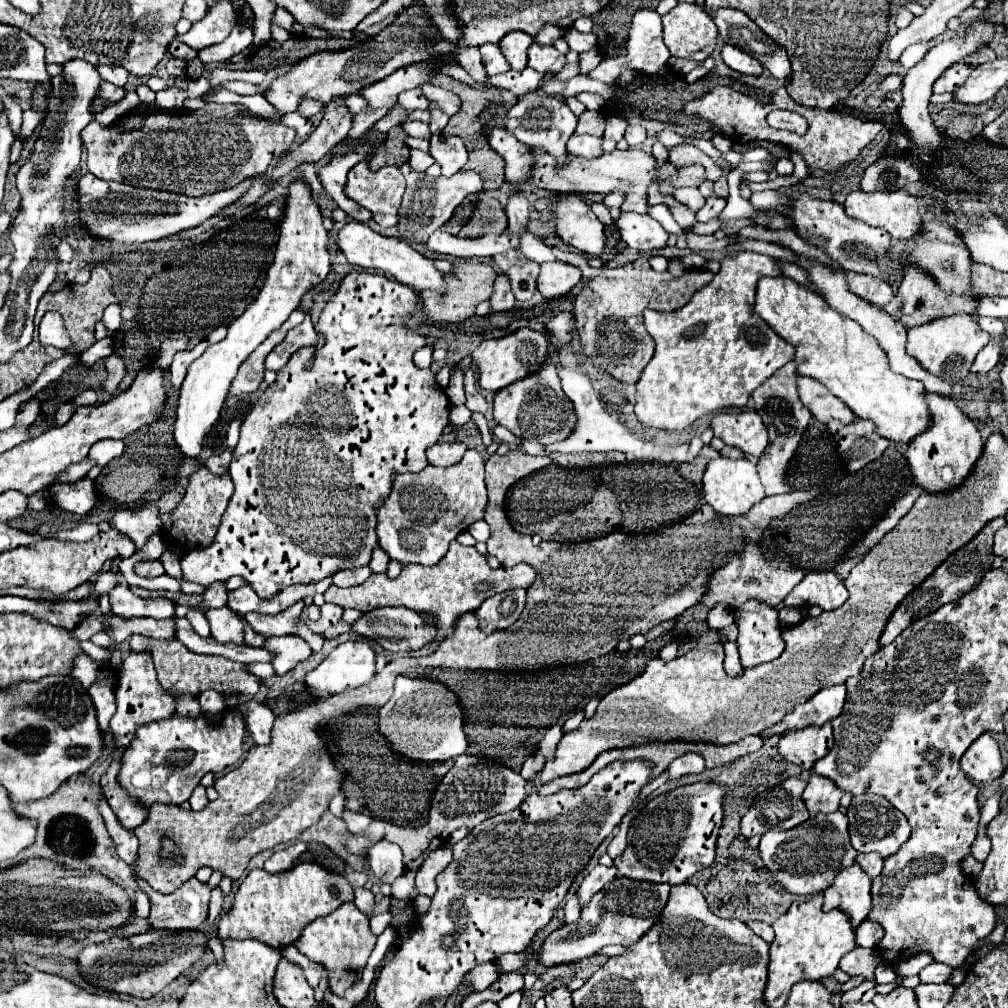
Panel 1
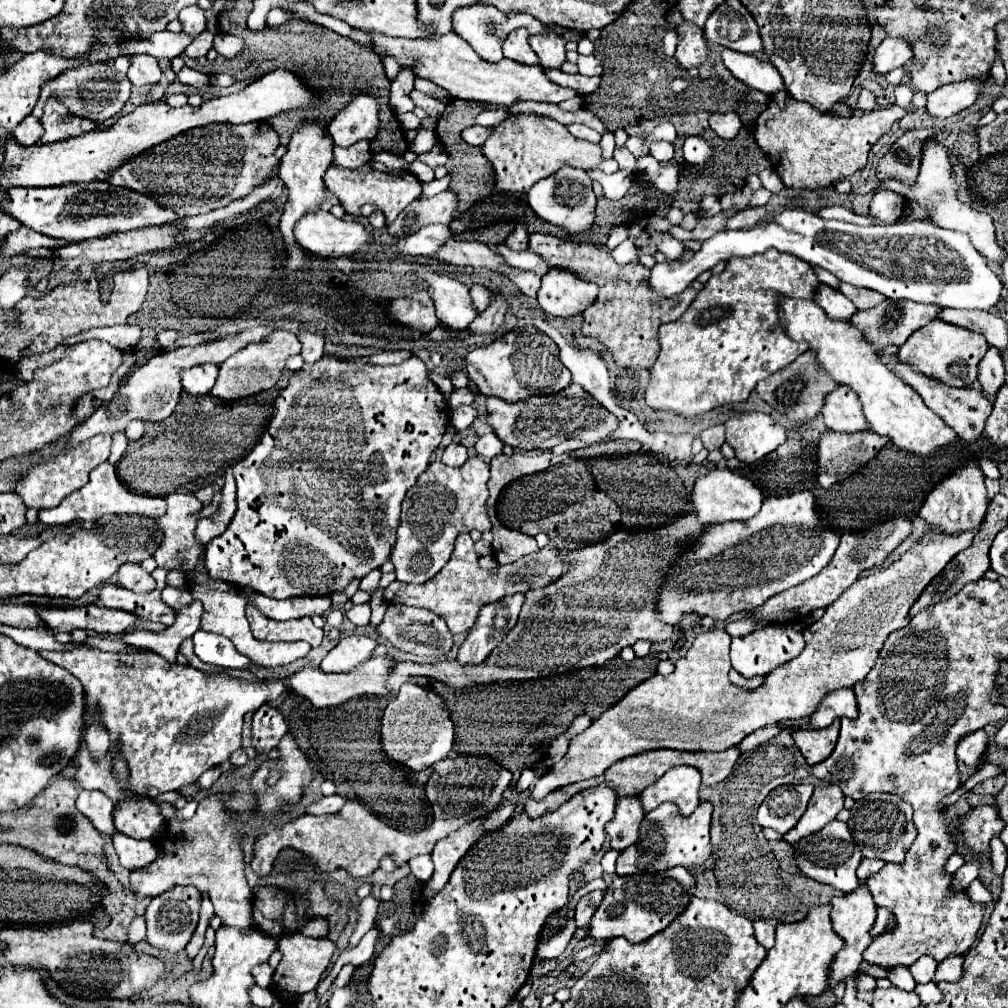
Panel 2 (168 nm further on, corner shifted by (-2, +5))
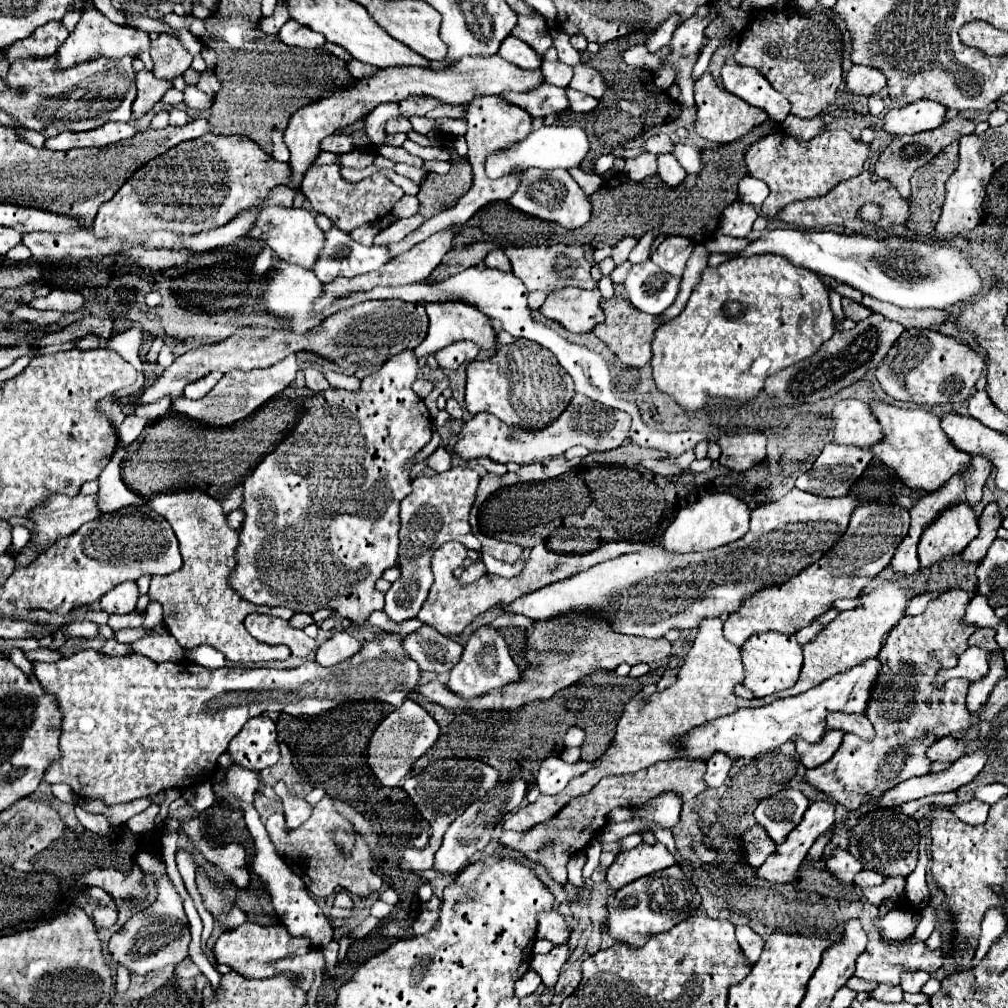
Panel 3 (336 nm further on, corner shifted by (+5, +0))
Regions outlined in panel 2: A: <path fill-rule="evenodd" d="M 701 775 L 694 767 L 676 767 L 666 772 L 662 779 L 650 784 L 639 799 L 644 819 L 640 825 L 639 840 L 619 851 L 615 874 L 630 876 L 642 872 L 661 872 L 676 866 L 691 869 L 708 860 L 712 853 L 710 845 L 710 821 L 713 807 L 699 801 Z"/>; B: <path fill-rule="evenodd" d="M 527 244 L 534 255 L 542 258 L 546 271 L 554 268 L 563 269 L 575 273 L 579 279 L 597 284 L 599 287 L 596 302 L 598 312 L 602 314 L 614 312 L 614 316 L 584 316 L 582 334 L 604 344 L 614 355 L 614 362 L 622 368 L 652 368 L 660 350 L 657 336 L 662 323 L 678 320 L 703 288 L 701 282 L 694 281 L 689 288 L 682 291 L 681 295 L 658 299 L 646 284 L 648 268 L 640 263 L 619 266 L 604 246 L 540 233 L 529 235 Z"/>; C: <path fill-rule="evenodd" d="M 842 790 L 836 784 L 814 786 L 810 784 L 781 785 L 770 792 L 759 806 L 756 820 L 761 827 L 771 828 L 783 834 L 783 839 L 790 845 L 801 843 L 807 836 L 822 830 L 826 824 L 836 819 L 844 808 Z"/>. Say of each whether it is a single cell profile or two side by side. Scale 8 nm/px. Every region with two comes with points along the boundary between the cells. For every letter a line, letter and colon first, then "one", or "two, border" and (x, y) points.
A: two, border (701, 803), (685, 818), (669, 802), (664, 802), (652, 811), (645, 813)
B: one
C: two, border (815, 786), (809, 797), (806, 809), (795, 824), (783, 834)

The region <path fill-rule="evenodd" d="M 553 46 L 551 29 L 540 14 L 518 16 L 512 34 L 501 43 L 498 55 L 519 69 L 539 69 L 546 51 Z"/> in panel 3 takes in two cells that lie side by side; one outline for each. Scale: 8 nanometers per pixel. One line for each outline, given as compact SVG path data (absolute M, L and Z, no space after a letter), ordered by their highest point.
M540 14L533 16L518 16L518 22L512 35L527 43L540 58L553 46L551 29Z
M512 34L503 40L498 55L504 61L512 63L519 69L525 70L539 69L543 60L527 43L517 39Z

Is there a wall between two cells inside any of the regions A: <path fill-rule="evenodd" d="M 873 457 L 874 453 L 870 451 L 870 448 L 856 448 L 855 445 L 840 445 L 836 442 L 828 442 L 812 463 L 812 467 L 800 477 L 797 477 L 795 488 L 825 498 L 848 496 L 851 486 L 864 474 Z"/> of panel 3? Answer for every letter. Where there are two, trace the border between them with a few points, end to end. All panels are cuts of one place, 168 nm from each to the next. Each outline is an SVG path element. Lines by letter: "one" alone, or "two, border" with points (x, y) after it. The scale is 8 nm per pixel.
A: one

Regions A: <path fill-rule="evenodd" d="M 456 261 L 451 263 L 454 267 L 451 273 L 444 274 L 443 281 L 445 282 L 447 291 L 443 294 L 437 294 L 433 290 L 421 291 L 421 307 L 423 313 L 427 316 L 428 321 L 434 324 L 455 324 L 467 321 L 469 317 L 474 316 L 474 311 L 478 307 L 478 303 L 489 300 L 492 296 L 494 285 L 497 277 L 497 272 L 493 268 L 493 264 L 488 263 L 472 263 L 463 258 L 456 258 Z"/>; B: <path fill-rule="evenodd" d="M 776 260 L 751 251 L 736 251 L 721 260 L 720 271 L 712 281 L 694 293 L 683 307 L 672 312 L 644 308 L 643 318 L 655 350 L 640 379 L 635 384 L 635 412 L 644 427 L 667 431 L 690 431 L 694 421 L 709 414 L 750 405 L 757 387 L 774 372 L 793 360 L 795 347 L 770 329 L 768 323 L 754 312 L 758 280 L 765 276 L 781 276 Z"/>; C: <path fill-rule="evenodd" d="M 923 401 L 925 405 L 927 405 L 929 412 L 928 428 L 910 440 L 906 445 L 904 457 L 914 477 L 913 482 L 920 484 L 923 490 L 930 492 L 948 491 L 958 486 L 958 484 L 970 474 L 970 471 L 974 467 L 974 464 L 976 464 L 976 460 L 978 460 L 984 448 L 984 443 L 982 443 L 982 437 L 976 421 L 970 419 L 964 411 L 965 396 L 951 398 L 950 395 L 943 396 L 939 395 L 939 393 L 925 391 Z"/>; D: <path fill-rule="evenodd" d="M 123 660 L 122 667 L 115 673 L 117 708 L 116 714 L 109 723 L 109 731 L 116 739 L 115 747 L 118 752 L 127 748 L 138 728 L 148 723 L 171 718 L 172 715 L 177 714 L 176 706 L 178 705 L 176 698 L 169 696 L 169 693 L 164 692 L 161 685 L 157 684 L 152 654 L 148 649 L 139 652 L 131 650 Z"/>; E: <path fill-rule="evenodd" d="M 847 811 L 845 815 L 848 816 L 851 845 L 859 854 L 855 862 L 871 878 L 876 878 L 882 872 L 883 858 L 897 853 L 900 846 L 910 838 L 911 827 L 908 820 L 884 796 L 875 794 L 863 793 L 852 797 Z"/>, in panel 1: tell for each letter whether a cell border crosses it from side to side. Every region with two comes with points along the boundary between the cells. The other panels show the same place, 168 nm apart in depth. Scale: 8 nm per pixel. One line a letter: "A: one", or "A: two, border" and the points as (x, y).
A: one
B: one
C: one
D: one
E: two, border (858, 853), (874, 851), (882, 858)

